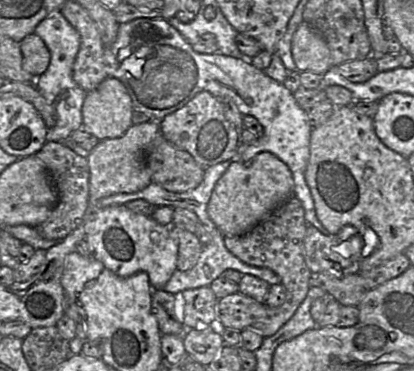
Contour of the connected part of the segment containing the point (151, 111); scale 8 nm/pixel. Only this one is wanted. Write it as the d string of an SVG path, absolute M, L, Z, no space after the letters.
M137 18L119 24L116 40L104 48L104 62L109 77L119 79L126 87L134 110L143 112L151 120L162 120L201 91L208 91L218 99L230 99L243 116L255 117L262 125L263 133L258 140L244 148L239 144L239 158L250 160L261 152L270 152L282 160L293 175L294 196L302 203L307 224L313 225L326 236L331 235L316 216L314 201L305 180L313 128L307 112L298 105L293 93L283 83L241 59L195 52L163 18Z

